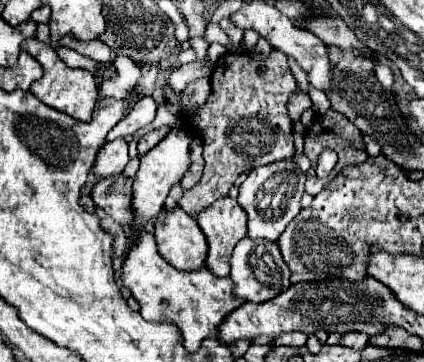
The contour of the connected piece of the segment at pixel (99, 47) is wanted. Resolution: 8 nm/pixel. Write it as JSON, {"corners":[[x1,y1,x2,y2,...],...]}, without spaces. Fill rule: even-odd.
{"corners":[[66,35,62,37,60,44,72,48,72,50,76,50,78,54,88,56,88,58,92,58,92,60,96,60,96,62,102,62,102,64,112,64,114,58,116,58,114,52,112,52,104,42,100,42,100,40,80,42,80,40,76,40,74,36]]}

